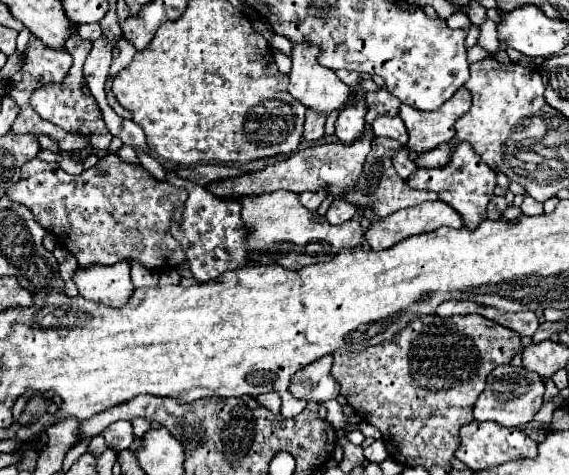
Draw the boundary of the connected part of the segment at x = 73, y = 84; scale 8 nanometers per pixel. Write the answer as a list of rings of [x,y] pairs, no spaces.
[[[79,35],[73,36],[67,44],[65,44],[65,50],[73,56],[73,66],[65,78],[63,84],[49,83],[44,86],[39,86],[35,90],[35,94],[31,94],[31,106],[35,108],[35,112],[43,118],[43,120],[49,120],[57,126],[61,126],[63,130],[67,132],[87,132],[87,134],[93,134],[91,138],[91,146],[97,148],[97,150],[107,150],[109,144],[111,144],[111,132],[107,130],[103,118],[101,118],[101,112],[97,110],[97,104],[95,104],[95,98],[87,98],[83,92],[81,92],[81,84],[83,84],[83,62],[87,60],[87,56],[92,49],[92,43],[88,40],[83,40]]]

